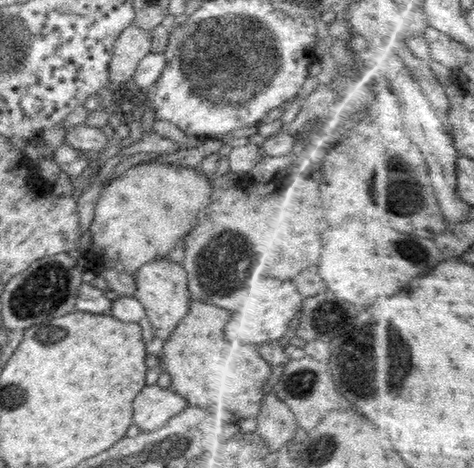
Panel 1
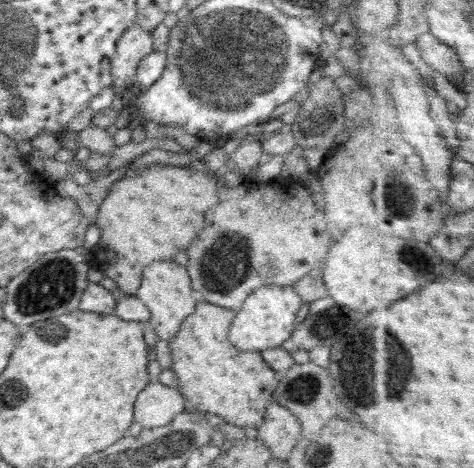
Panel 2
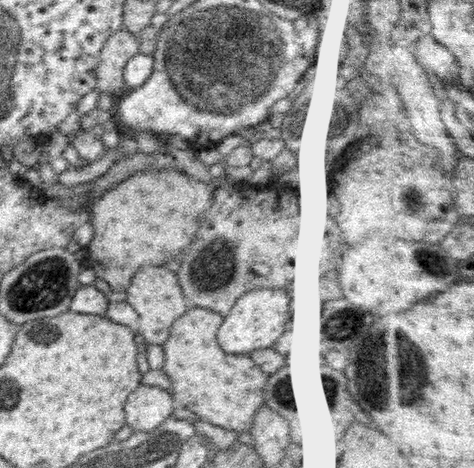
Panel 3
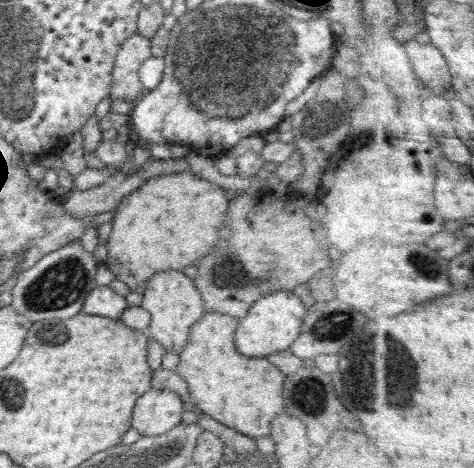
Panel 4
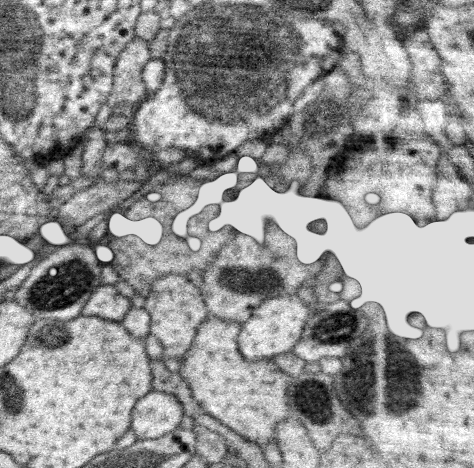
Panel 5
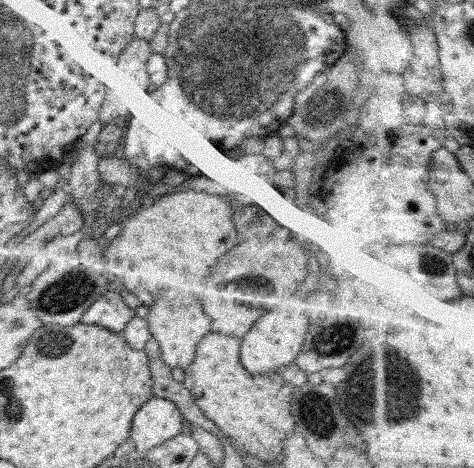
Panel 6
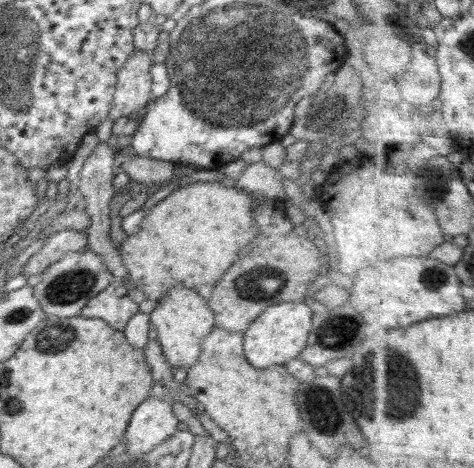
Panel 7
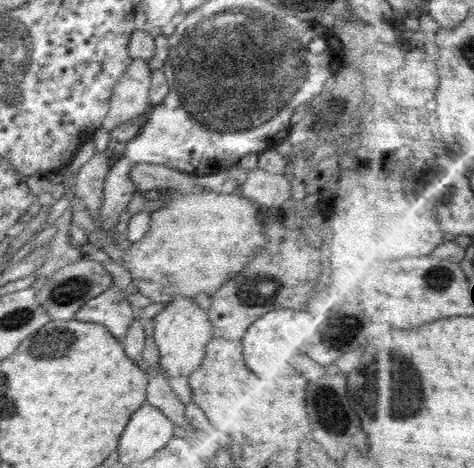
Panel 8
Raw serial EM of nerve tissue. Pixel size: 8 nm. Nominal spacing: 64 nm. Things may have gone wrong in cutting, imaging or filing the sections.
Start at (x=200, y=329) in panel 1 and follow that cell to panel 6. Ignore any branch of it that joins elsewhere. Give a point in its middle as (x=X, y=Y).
(x=252, y=410)

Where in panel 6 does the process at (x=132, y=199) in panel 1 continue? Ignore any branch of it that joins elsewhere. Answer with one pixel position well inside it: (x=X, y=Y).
(x=172, y=243)

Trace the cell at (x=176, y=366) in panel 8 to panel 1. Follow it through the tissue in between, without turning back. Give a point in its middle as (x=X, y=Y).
(x=163, y=287)

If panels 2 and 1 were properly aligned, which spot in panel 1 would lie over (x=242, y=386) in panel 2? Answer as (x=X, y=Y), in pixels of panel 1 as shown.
(x=243, y=383)

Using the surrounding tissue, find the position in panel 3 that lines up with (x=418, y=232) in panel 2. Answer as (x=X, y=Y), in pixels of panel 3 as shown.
(x=431, y=232)

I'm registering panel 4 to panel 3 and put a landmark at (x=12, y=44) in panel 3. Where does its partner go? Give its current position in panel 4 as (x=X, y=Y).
(x=32, y=45)

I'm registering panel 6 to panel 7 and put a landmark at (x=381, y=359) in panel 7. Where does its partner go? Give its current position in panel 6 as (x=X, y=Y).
(x=380, y=367)

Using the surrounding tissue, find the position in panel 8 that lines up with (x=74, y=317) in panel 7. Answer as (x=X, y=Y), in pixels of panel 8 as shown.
(x=70, y=321)

